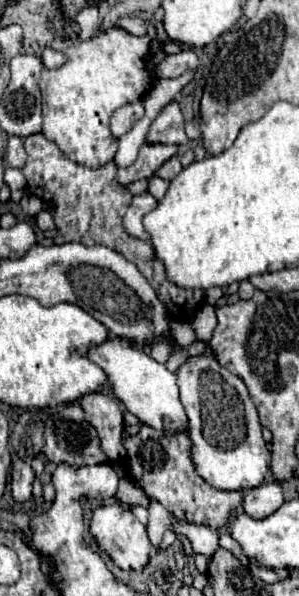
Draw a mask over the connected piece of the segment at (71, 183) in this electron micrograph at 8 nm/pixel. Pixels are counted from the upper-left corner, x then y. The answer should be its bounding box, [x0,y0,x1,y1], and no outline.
[23,134,203,322]

